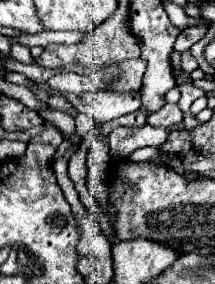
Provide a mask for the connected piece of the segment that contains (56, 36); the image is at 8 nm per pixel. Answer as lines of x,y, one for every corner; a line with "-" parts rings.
42,31
38,35
22,35
16,41
20,41
22,45
34,47
34,45
50,45
50,43
80,43
84,41
88,35
86,33
68,33
68,31

